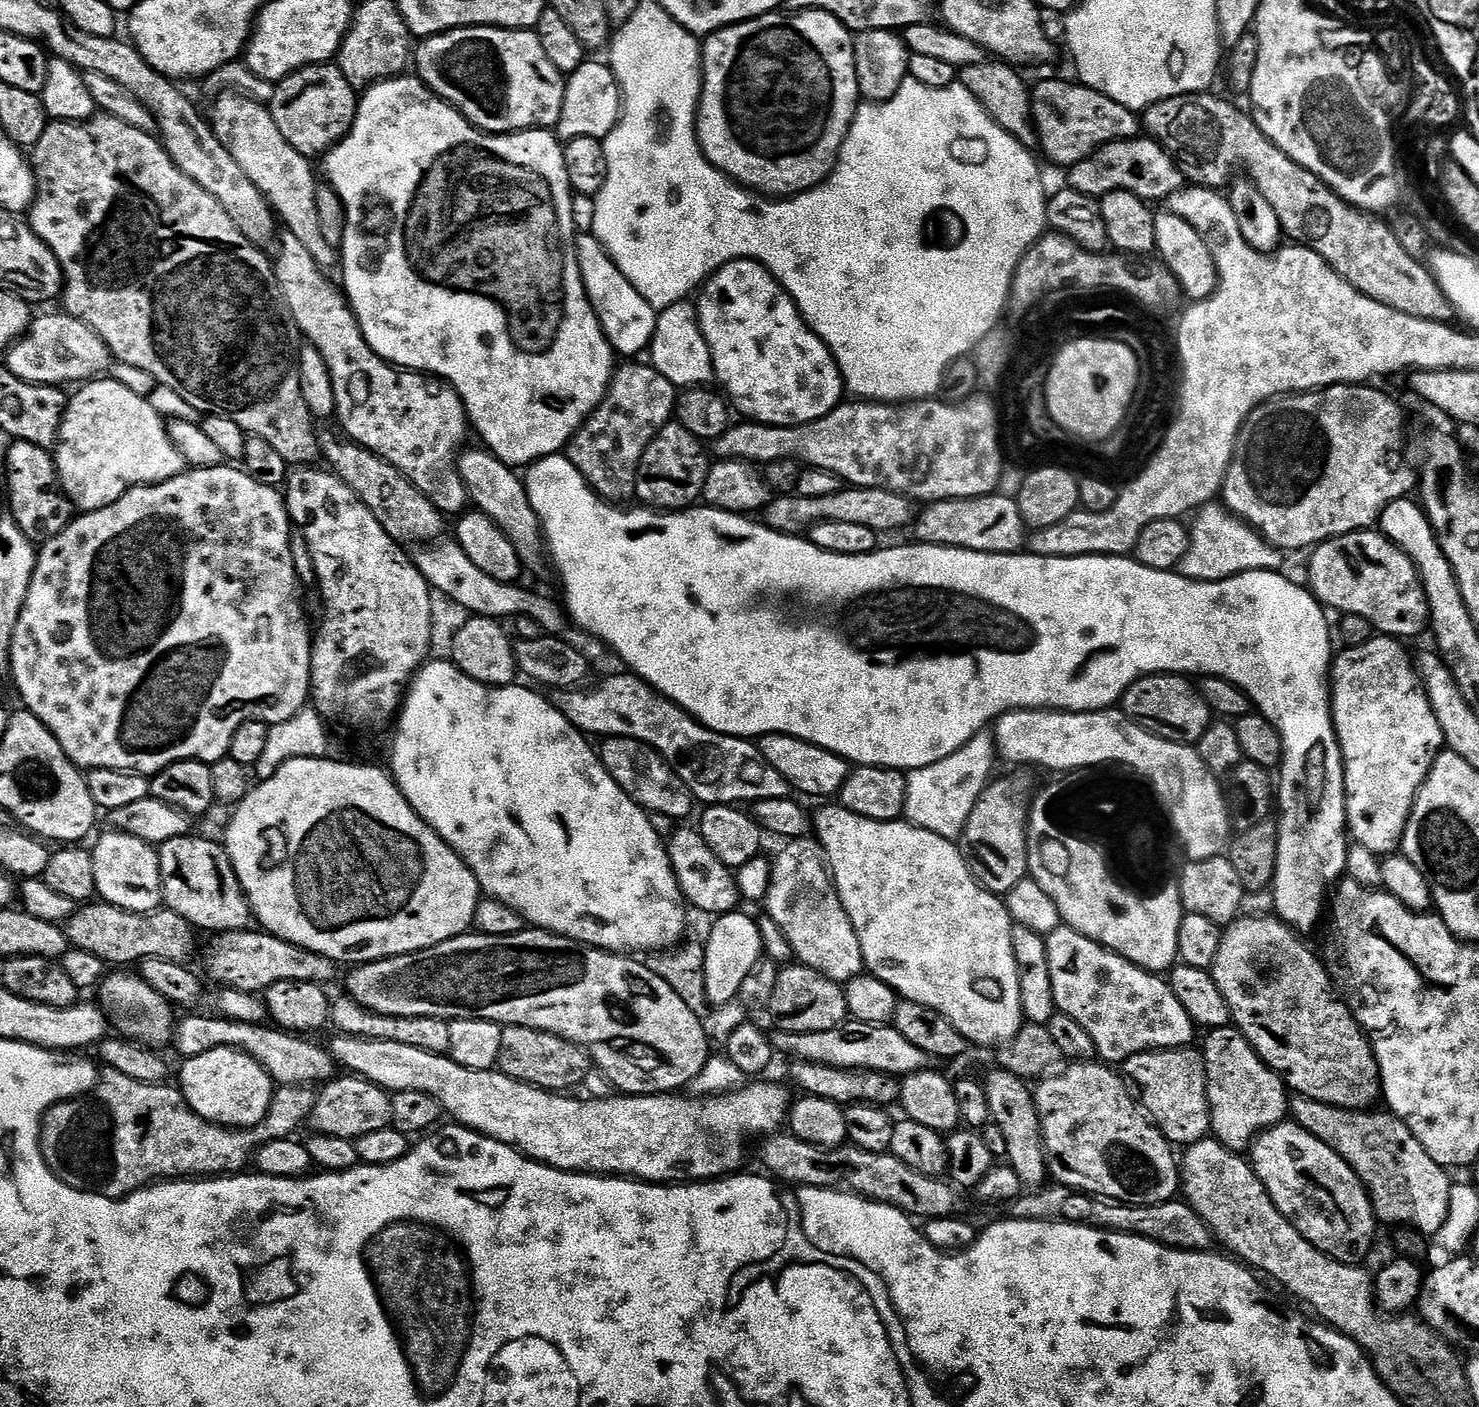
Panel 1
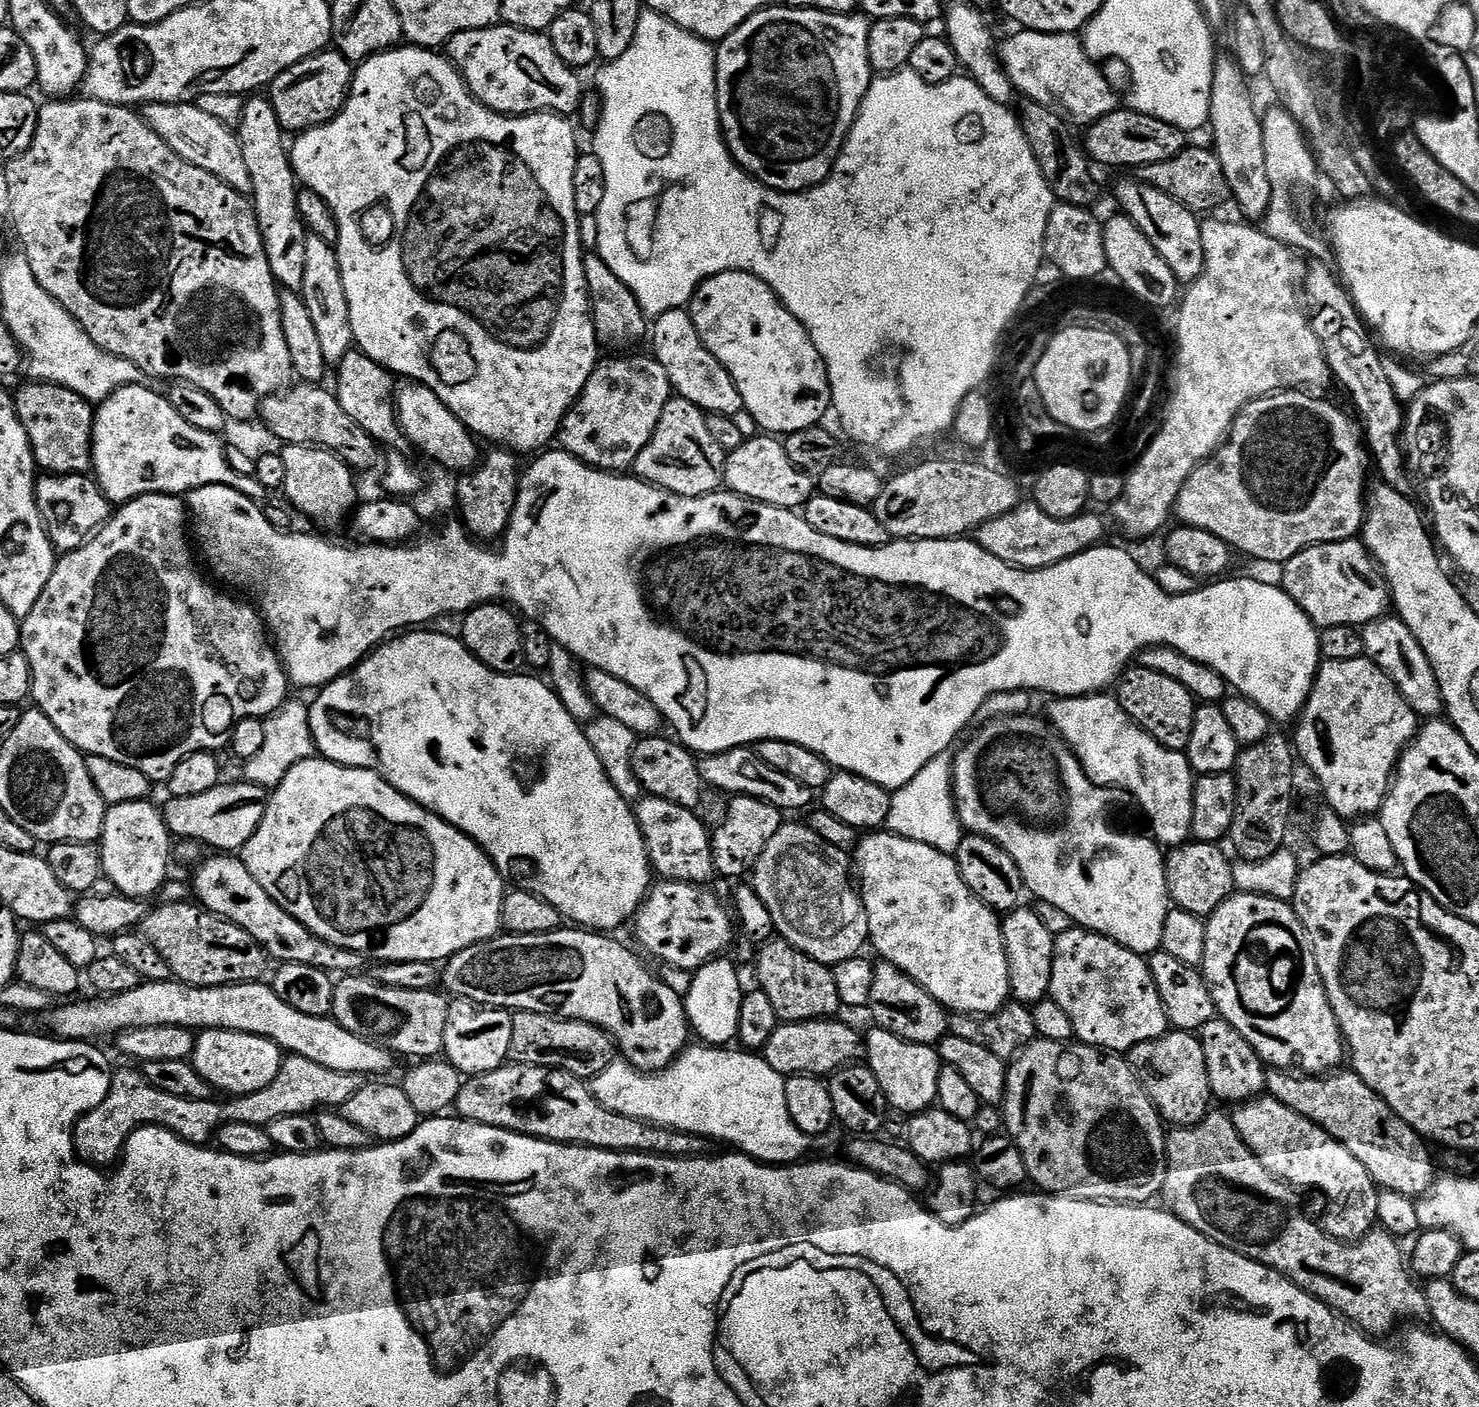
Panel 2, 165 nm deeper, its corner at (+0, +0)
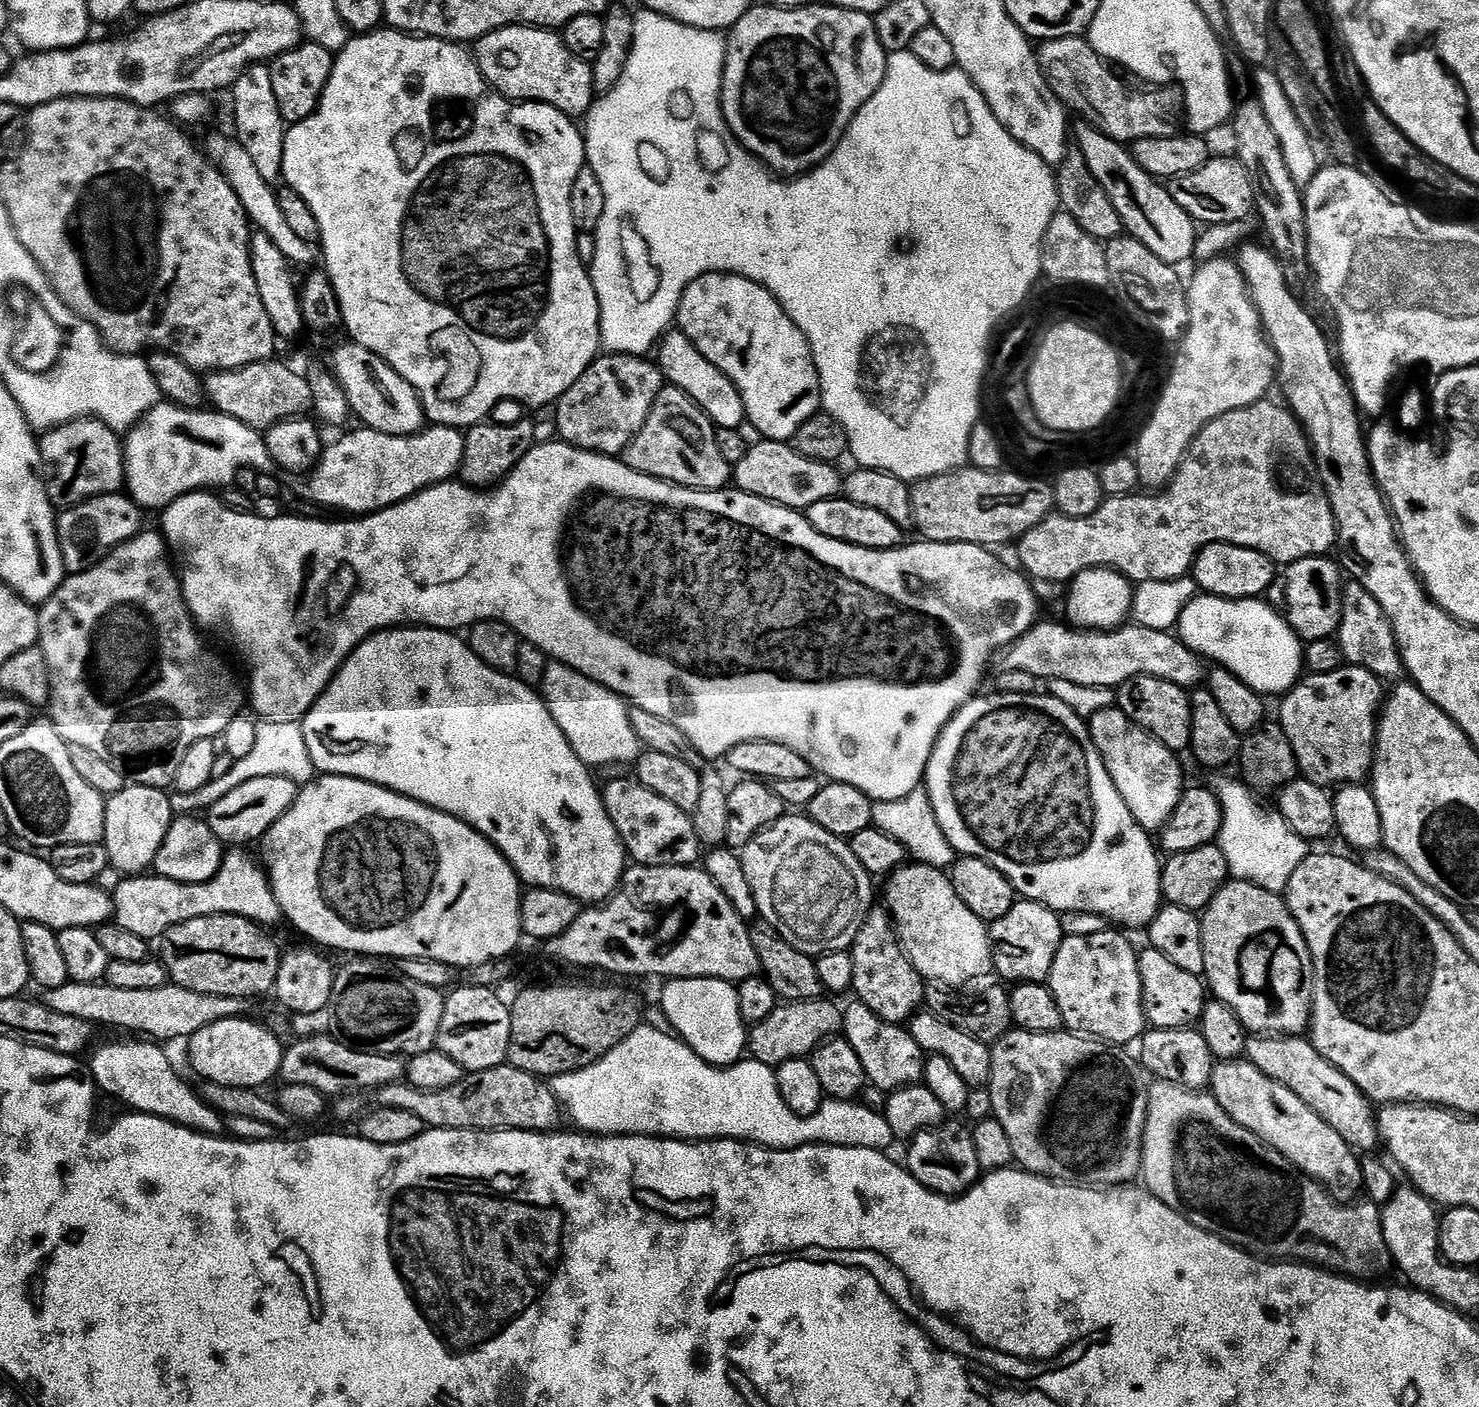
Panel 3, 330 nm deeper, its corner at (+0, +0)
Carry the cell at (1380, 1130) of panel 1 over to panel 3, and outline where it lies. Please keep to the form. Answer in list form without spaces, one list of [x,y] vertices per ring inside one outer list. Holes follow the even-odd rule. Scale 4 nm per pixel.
[[[1256,1034],[1249,1039],[1246,1049],[1249,1064],[1258,1066],[1266,1078],[1276,1080],[1286,1090],[1298,1094],[1318,1118],[1322,1118],[1354,1150],[1372,1150],[1378,1144],[1378,1116],[1367,1096],[1360,1091],[1342,1070],[1338,1070],[1312,1045],[1311,1039],[1299,1036]]]

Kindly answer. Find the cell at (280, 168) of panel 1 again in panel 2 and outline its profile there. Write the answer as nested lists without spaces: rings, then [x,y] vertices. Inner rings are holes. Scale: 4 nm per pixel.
[[[313,234],[309,235],[306,242],[302,299],[306,310],[312,315],[314,330],[318,334],[318,346],[322,348],[325,365],[339,365],[340,359],[354,348],[348,303],[342,286],[342,274],[335,247]]]

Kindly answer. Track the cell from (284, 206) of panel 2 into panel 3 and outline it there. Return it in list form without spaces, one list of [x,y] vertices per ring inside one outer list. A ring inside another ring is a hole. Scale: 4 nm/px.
[[[264,62],[250,65],[236,79],[230,89],[230,95],[232,95],[232,108],[236,111],[235,139],[250,154],[265,182],[275,185],[283,177],[286,125],[278,110],[278,98],[274,98],[274,82],[270,82],[269,65]]]

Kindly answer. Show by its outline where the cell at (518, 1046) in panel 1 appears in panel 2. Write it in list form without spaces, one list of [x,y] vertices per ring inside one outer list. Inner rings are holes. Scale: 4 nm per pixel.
[[[512,1012],[512,1033],[508,1060],[513,1064],[529,1064],[569,1072],[581,1080],[591,1081],[614,1059],[614,1041],[607,1032],[581,1020],[562,1020],[533,1012]]]

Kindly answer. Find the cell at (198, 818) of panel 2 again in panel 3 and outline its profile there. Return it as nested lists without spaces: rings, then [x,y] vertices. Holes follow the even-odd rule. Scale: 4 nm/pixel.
[[[271,776],[270,778],[254,778],[250,782],[242,782],[238,790],[230,790],[226,798],[214,802],[214,806],[208,809],[206,821],[210,830],[214,832],[224,846],[248,846],[263,841],[264,835],[290,810],[290,806],[296,801],[298,786],[290,778]]]

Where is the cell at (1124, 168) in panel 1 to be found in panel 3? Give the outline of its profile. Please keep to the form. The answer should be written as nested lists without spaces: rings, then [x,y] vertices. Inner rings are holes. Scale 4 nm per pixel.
[[[1220,156],[1217,160],[1216,157],[1210,158],[1198,170],[1167,181],[1166,187],[1170,198],[1204,226],[1248,220],[1256,207],[1256,190],[1250,174],[1246,166],[1232,156]]]

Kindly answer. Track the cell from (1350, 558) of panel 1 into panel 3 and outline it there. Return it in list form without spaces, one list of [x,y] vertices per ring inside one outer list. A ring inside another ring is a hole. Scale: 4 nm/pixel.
[[[1327,555],[1302,558],[1287,565],[1282,572],[1282,583],[1279,585],[1280,596],[1284,599],[1283,615],[1288,624],[1296,631],[1301,641],[1327,640],[1335,637],[1340,630],[1341,616],[1344,612],[1344,593],[1346,580],[1342,568]]]

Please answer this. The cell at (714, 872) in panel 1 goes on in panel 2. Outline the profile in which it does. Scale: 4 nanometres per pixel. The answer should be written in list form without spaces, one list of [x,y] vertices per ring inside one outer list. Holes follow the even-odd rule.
[[[645,795],[635,805],[634,815],[636,825],[644,839],[644,849],[648,851],[648,863],[657,877],[666,880],[681,880],[683,884],[707,885],[708,879],[714,876],[712,867],[712,841],[709,829],[704,829],[702,821],[696,817],[697,813],[691,808],[683,808],[674,802],[666,802],[657,796]]]

